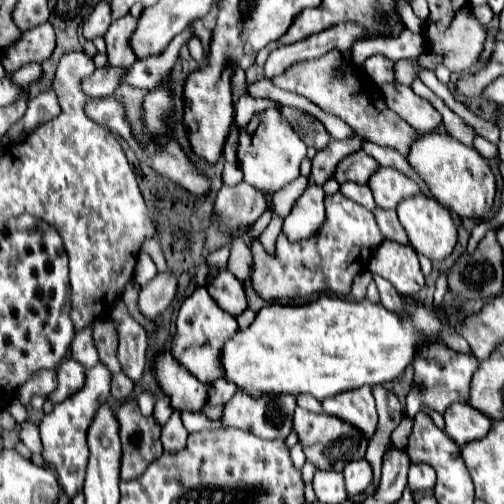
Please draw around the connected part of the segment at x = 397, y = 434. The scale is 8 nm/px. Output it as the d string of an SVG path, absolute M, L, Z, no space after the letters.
M403 418L401 420L401 424L393 430L393 434L391 434L391 442L393 442L393 446L397 448L405 448L407 446L407 440L409 440L409 436L411 436L411 430L413 430L413 418L409 420L409 418Z

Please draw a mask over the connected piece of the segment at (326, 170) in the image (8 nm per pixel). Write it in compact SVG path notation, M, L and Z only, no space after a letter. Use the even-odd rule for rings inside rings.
M355 136L347 142L339 142L339 140L331 140L329 148L323 152L317 152L313 158L313 170L309 176L309 186L323 186L329 178L333 178L337 164L343 160L343 156L349 156L353 152L359 150L363 138Z

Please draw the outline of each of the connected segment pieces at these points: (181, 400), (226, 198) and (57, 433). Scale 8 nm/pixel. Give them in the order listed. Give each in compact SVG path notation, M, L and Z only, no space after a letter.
M167 350L161 352L155 360L155 372L161 390L171 398L173 408L179 408L181 412L201 412L207 406L209 392L205 384L195 380L191 372L183 370L181 364L177 364Z
M247 182L223 186L215 202L215 212L219 212L223 220L231 220L231 224L255 222L267 208L267 194L249 186Z
M97 364L87 370L87 384L79 390L79 394L67 398L61 404L55 404L53 412L47 414L39 426L41 440L43 440L43 458L57 470L59 474L59 484L65 490L69 498L73 498L85 478L85 468L89 460L89 446L87 446L87 428L91 426L91 420L95 418L95 412L109 400L111 396L111 370L105 368L105 364Z

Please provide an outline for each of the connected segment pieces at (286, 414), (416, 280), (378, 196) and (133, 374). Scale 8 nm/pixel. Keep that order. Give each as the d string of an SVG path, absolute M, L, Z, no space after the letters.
M237 390L237 394L225 404L225 412L223 412L221 420L223 420L223 426L227 426L227 428L229 426L243 428L265 440L275 440L275 438L285 440L293 428L295 408L297 408L297 402L295 402L295 396L291 396L291 394L265 394L265 396L253 398L247 392Z
M385 240L373 252L369 270L389 280L395 286L395 290L405 298L415 296L425 284L415 250L393 240Z
M379 168L369 180L369 188L379 208L397 208L401 200L419 194L419 186L395 168Z
M119 300L111 310L111 318L119 328L119 362L123 372L133 380L139 382L143 368L145 368L145 354L147 354L147 330L129 314L127 306Z

